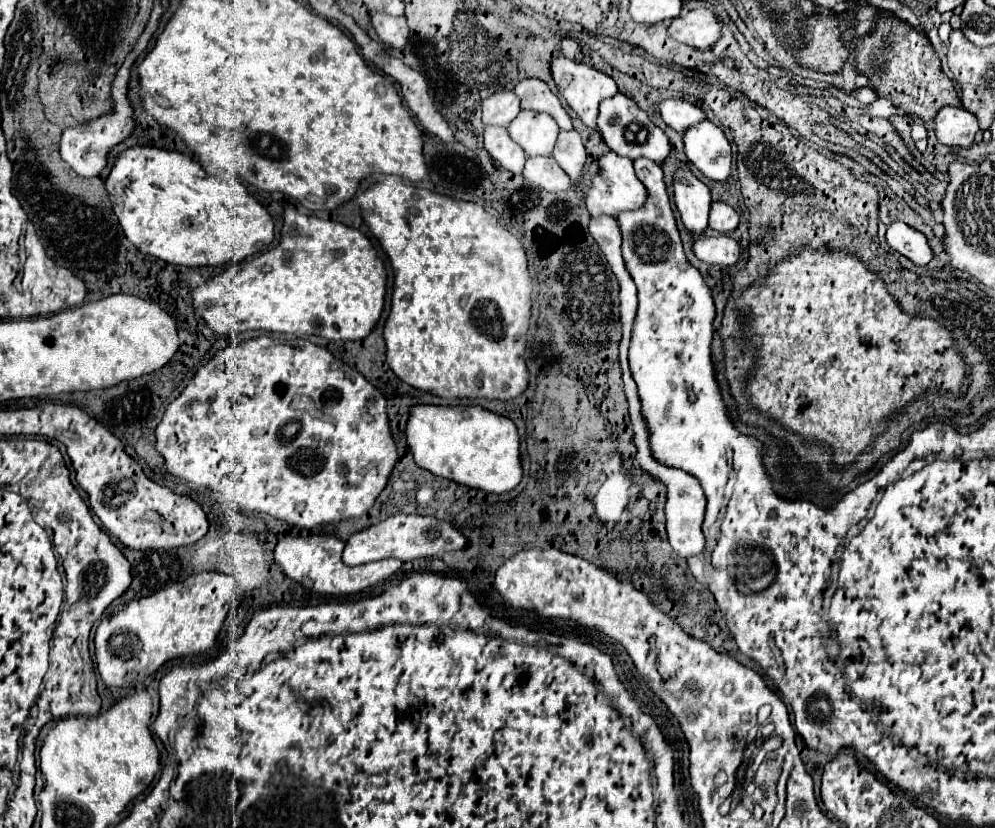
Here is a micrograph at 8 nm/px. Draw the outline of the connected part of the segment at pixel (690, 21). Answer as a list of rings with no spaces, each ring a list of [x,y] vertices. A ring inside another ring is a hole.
[[[694,9],[672,19],[668,35],[694,49],[710,49],[720,39],[720,23],[710,9]]]

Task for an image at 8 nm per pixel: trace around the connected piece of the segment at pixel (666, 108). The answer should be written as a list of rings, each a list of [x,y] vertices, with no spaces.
[[[674,97],[672,99],[664,99],[658,109],[660,109],[662,121],[668,127],[676,129],[678,133],[684,133],[684,129],[688,129],[688,127],[696,125],[698,121],[706,119],[706,115],[702,113],[700,107],[684,101],[684,99],[674,99]]]

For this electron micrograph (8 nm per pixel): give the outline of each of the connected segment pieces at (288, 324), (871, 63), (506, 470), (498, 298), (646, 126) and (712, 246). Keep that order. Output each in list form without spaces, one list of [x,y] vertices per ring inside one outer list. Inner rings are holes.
[[[288,207],[284,213],[282,239],[276,249],[266,251],[238,267],[228,267],[224,273],[192,291],[198,315],[216,333],[276,331],[294,333],[298,337],[318,335],[328,341],[358,341],[370,335],[380,321],[384,297],[386,269],[368,237],[342,223],[302,215],[294,207]]]
[[[882,17],[876,23],[876,31],[856,41],[856,67],[870,79],[872,89],[880,97],[890,99],[898,109],[916,115],[924,123],[934,121],[936,113],[946,107],[962,107],[960,97],[954,91],[954,83],[944,75],[940,59],[926,37],[908,23],[900,23],[894,17]]]
[[[416,405],[406,425],[406,441],[418,467],[460,485],[500,495],[512,491],[522,481],[516,425],[508,417],[482,407]]]
[[[396,175],[380,177],[380,181],[370,187],[364,195],[356,195],[354,199],[360,209],[362,217],[372,231],[372,235],[380,241],[384,253],[388,255],[392,269],[394,269],[394,295],[392,295],[392,311],[384,327],[384,341],[386,341],[386,361],[390,369],[396,373],[396,377],[410,387],[418,391],[432,393],[436,397],[444,399],[498,399],[498,401],[510,401],[520,397],[530,381],[530,371],[526,367],[526,345],[528,345],[528,327],[532,317],[532,277],[528,273],[528,257],[522,247],[522,243],[506,231],[502,225],[498,225],[496,219],[492,219],[480,205],[466,203],[466,201],[454,201],[450,197],[432,193],[428,189],[418,189],[410,183],[404,183],[404,179]]]
[[[616,93],[614,97],[608,97],[604,101],[600,101],[600,113],[596,119],[598,131],[604,139],[604,143],[620,157],[628,157],[628,159],[638,159],[638,157],[646,157],[652,159],[654,163],[662,163],[668,153],[670,153],[670,141],[664,135],[664,131],[660,127],[656,127],[648,115],[634,103],[634,99]]]
[[[728,235],[700,237],[692,245],[694,255],[710,265],[734,265],[740,259],[738,243]]]

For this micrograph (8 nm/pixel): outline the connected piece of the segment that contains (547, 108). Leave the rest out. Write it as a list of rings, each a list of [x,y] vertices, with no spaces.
[[[522,79],[514,87],[514,93],[520,97],[522,109],[544,111],[544,113],[548,113],[556,119],[560,129],[566,129],[566,131],[572,129],[570,115],[566,113],[566,109],[558,101],[558,97],[550,91],[550,87],[544,81],[540,81],[540,79]]]

